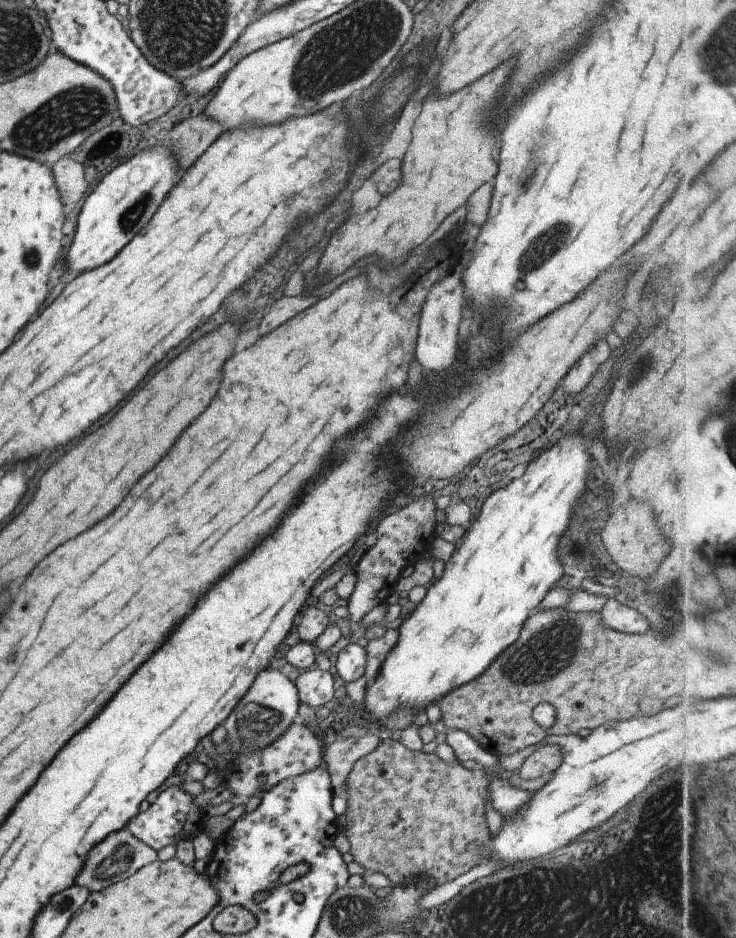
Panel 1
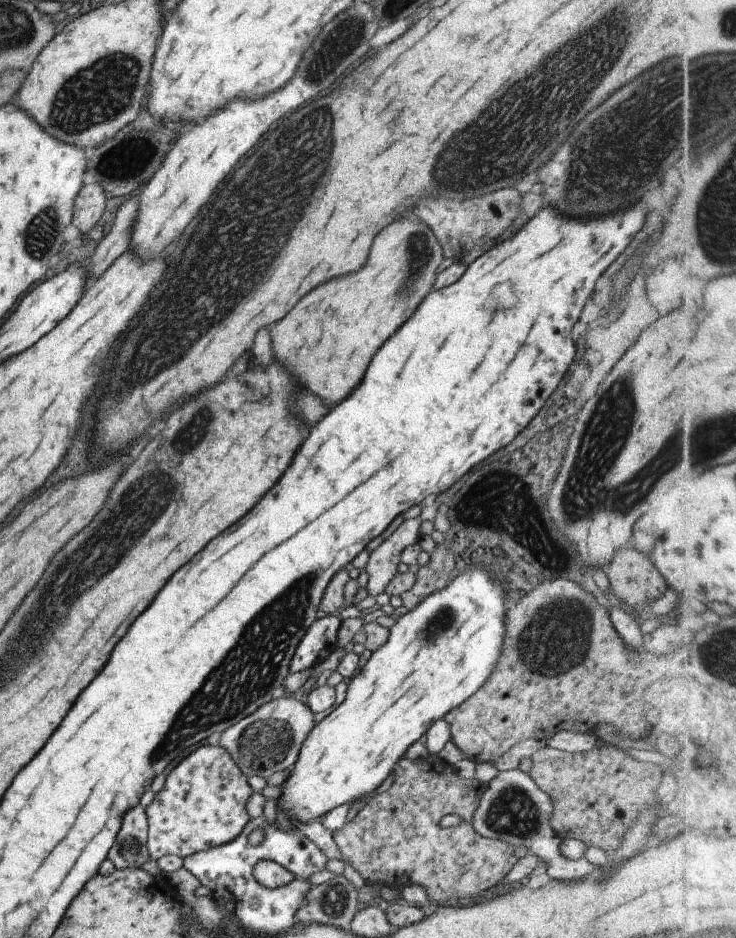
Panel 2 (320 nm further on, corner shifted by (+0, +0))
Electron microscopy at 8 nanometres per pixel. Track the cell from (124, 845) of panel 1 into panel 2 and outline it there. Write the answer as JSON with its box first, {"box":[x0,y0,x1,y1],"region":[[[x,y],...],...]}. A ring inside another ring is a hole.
{"box":[108,803,150,869],"region":[[[140,803],[124,814],[124,822],[108,854],[116,869],[140,869],[150,858],[147,847],[148,825],[147,812]]]}

